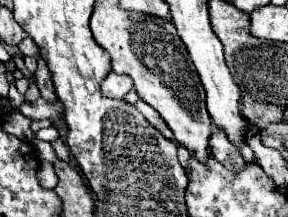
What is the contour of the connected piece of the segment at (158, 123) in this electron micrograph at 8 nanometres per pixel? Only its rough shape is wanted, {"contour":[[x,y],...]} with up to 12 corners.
{"contour":[[142,99],[134,107],[164,137],[174,139],[164,119]]}

